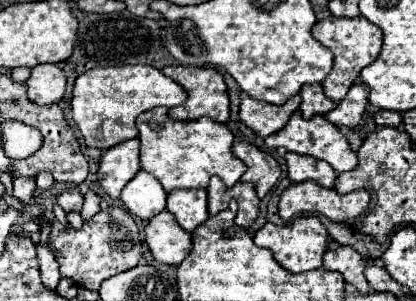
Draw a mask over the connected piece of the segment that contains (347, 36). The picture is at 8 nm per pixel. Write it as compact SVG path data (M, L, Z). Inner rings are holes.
M356 16L356 18L326 18L320 20L314 28L312 28L312 36L324 44L326 48L330 48L334 52L334 68L330 72L330 76L324 80L324 94L328 98L332 98L334 102L340 102L350 86L354 84L354 80L360 76L362 68L366 68L368 64L372 64L380 50L382 50L382 30L378 30L372 22L368 22L364 16Z

